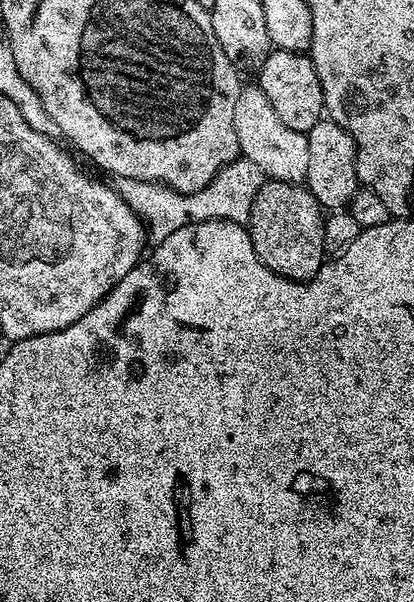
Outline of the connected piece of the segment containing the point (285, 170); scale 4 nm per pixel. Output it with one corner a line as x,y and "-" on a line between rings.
241,87
238,102
234,105
234,134
238,134
240,156
254,162
254,166
258,166
258,170
262,170
267,179
291,184
307,181
310,166
307,135
290,130
290,126
283,124
274,106
270,106
270,98
262,94
260,87

